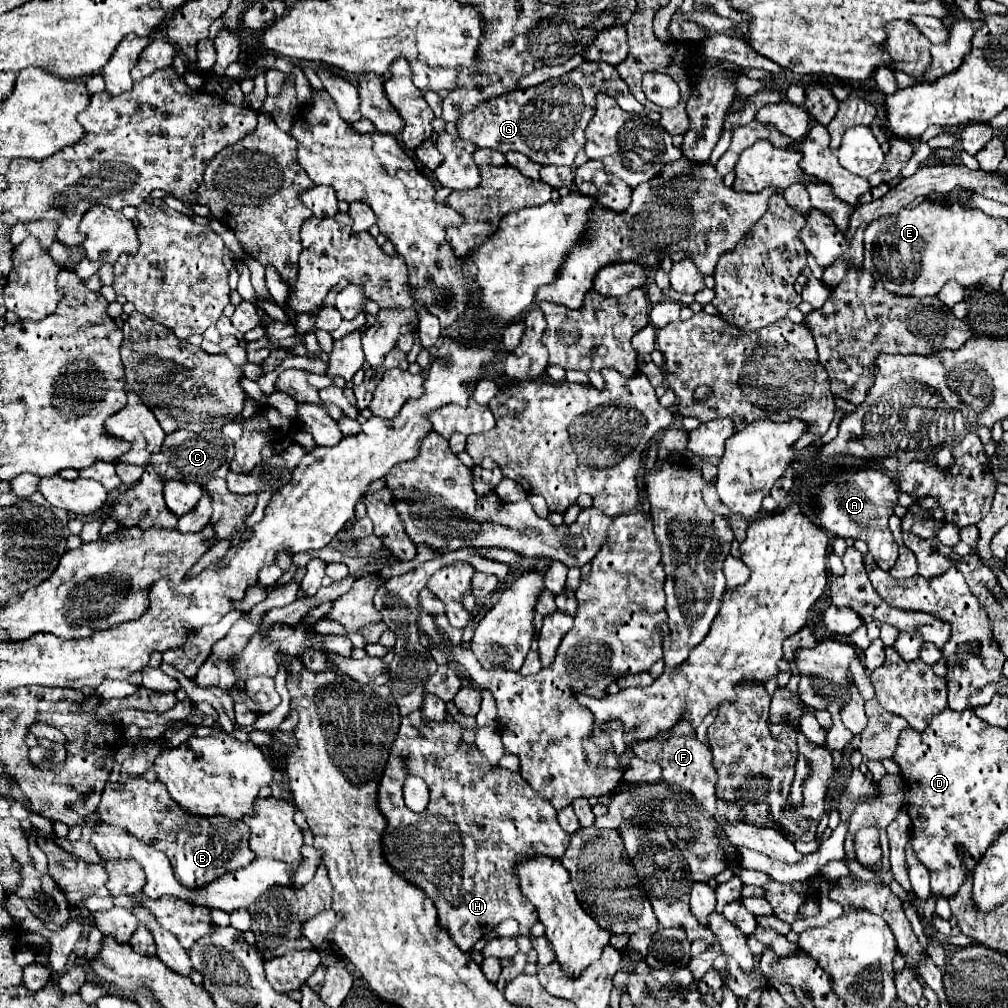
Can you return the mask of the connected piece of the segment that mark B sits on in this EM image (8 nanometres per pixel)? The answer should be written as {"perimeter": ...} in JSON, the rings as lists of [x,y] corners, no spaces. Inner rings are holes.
{"perimeter":[[[139,777],[127,781],[123,787],[107,783],[101,795],[101,821],[115,823],[143,843],[163,851],[171,861],[177,881],[185,887],[203,887],[255,859],[255,853],[249,849],[249,827],[243,821],[229,817],[189,817],[189,813],[177,817],[179,811],[161,781],[151,783]]]}

